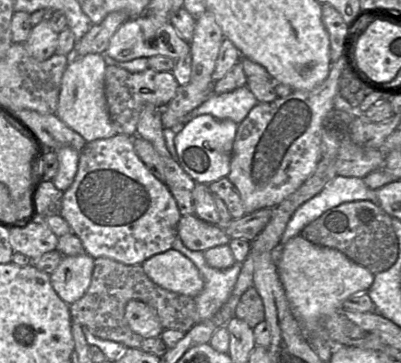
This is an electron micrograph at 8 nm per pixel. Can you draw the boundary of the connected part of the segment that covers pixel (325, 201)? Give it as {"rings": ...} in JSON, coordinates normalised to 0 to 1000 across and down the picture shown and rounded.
{"rings":[[[840,482],[791,537],[738,576],[713,620],[698,667],[676,691],[681,716],[693,725],[718,661],[748,647],[763,620],[813,581],[860,556],[920,551],[940,559],[940,548],[940,523],[923,521],[905,490]]]}

